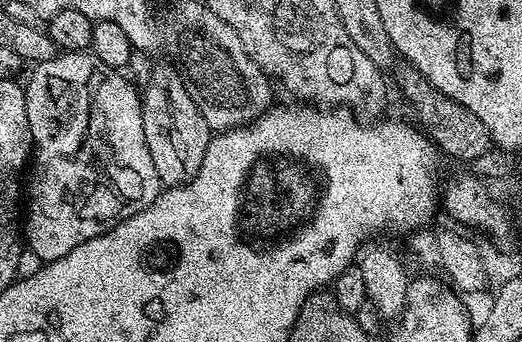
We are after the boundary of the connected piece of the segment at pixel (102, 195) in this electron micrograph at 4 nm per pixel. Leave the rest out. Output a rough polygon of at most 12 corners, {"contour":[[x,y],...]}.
{"contour":[[92,51],[34,64],[23,237],[65,257],[156,201],[142,98]]}

